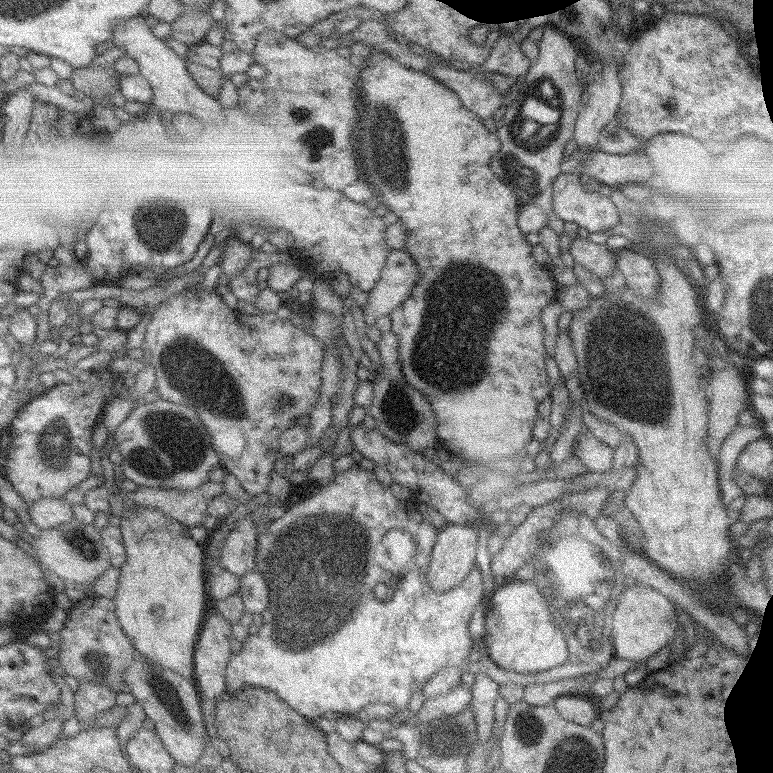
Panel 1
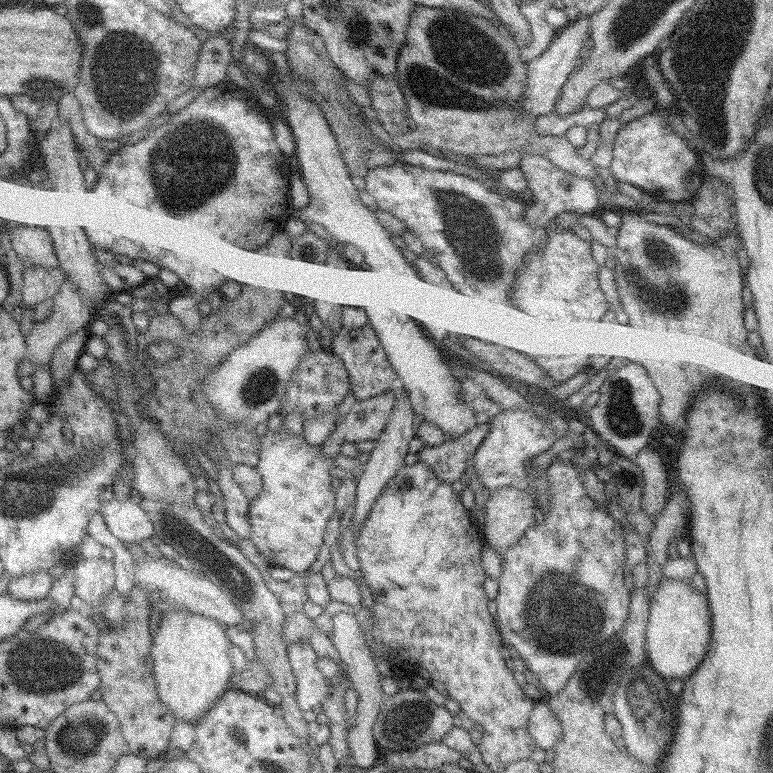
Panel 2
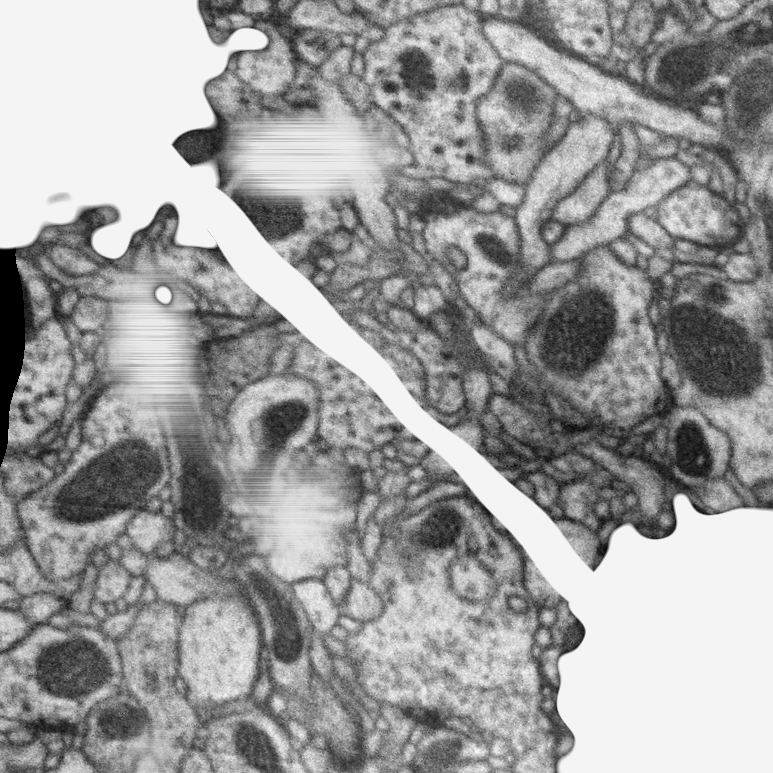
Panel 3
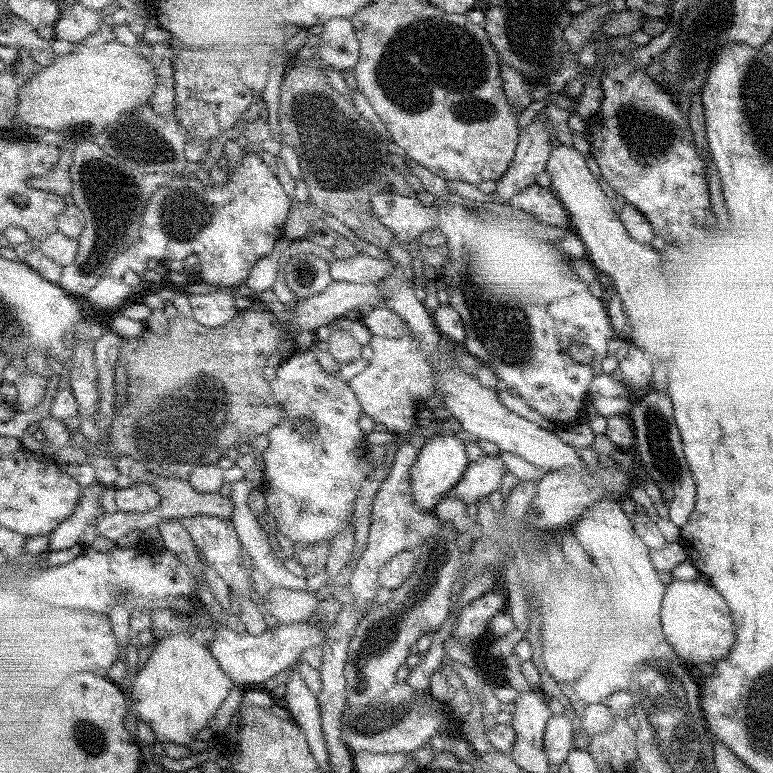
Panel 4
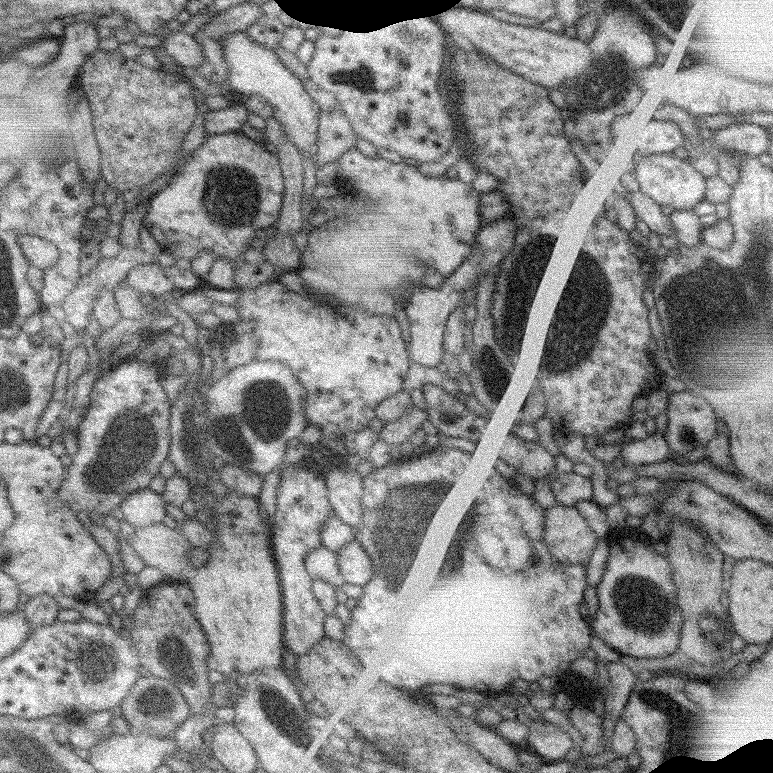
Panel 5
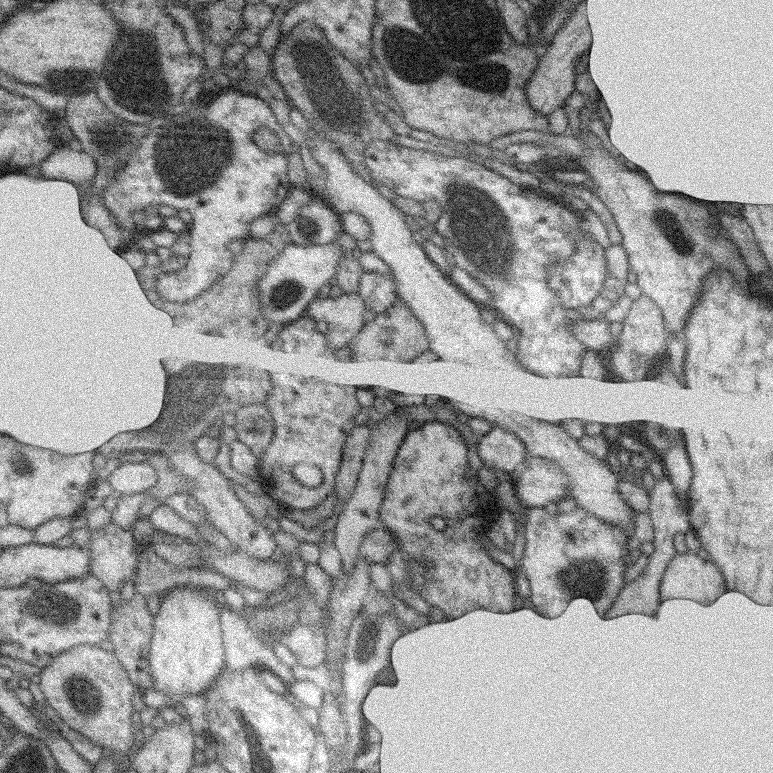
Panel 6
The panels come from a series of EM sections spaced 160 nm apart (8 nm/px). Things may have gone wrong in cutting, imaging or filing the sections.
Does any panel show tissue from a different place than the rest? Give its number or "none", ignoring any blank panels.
none

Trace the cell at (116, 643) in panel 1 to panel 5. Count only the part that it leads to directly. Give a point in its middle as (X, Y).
(170, 645)

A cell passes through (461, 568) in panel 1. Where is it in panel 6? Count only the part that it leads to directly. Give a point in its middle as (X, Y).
(542, 482)

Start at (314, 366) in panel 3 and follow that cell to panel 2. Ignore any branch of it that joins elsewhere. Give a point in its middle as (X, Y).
(319, 382)

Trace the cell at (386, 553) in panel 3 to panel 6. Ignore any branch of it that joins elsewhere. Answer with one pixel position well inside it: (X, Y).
(431, 477)

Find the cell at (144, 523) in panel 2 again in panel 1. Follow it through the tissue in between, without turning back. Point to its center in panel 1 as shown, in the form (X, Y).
(49, 513)

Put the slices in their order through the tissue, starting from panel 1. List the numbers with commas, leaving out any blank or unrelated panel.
1, 5, 3, 2, 6, 4

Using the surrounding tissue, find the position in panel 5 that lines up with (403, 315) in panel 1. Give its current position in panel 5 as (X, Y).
(490, 297)

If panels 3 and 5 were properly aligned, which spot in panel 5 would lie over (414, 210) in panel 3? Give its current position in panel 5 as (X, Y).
(372, 194)

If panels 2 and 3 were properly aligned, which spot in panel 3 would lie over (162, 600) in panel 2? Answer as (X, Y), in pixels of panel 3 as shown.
(193, 610)

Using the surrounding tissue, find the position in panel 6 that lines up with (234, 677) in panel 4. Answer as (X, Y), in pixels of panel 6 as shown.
(235, 660)

